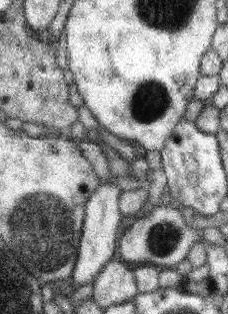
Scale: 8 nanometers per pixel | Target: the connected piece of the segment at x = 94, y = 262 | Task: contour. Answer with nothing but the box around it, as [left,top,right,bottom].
[72,182,124,286]

